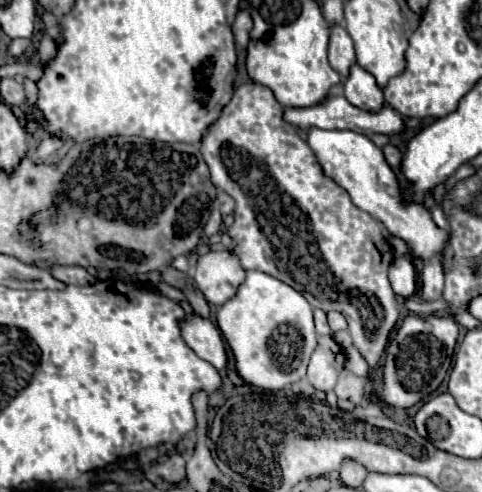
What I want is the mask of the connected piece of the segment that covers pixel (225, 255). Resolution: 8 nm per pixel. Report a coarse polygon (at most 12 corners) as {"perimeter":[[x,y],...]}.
{"perimeter":[[233,251],[197,259],[195,283],[211,305],[229,301],[245,269]]}

